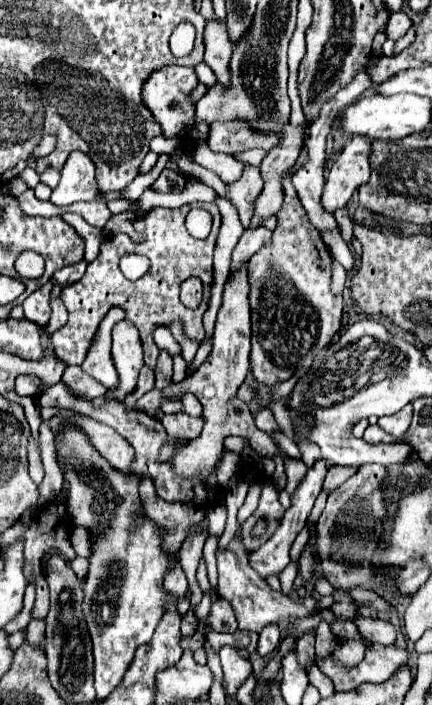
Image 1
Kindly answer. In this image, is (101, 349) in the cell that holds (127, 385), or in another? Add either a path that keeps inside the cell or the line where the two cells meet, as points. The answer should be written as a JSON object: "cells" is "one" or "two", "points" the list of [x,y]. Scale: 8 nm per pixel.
{"cells":"two","points":[[109,390],[114,389],[116,386],[118,386],[117,368],[115,367],[111,355],[112,330],[113,327],[119,321],[125,319]]}

